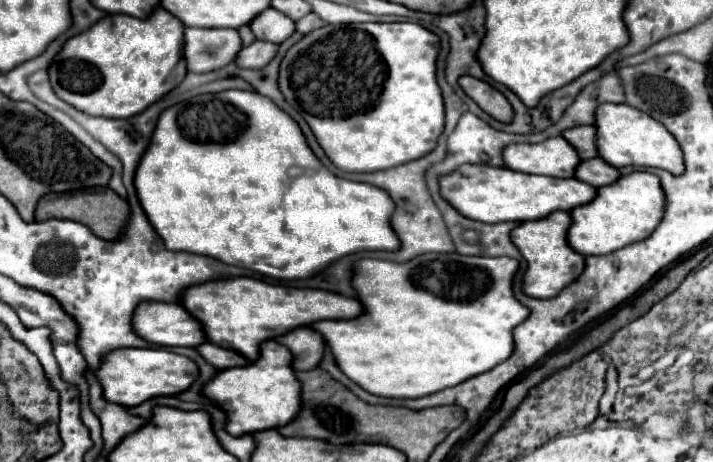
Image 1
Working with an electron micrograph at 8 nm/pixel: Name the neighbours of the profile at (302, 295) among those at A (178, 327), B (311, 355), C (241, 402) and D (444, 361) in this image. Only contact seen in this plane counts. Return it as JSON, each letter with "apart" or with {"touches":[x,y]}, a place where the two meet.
{"A":{"touches":[195,319]},"B":{"touches":[293,330]},"C":{"touches":[258,349]},"D":{"touches":[343,319]}}

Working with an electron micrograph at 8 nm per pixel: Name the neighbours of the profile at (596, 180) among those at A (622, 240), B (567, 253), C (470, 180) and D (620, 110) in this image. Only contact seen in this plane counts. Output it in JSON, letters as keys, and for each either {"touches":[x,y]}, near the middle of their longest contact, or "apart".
{"A":{"touches":[610,183]},"B":"apart","C":{"touches":[585,182]},"D":{"touches":[608,162]}}

